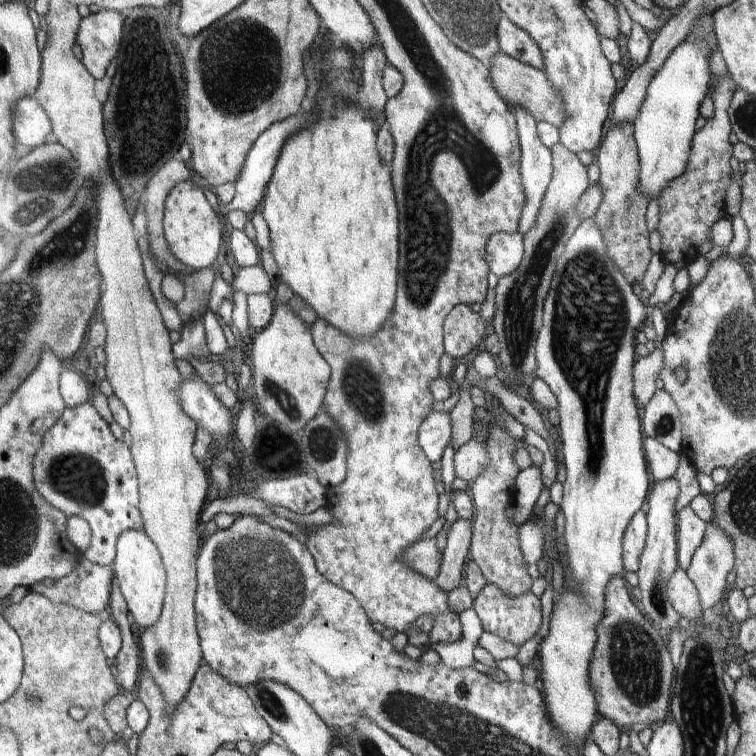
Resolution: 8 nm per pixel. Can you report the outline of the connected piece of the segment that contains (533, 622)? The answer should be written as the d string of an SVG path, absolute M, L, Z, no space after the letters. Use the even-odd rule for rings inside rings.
M487 583L480 590L480 594L476 596L473 609L480 618L484 631L499 636L504 642L510 642L510 644L516 644L519 647L532 639L542 624L540 599L532 591L522 594L522 596L516 596L516 598L508 598L498 586L494 586L494 583Z

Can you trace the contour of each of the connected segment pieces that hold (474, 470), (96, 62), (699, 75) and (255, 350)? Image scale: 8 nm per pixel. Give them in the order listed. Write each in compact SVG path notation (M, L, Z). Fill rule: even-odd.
M473 437L470 442L463 444L453 458L455 476L463 478L469 484L473 483L488 464L488 452L484 438Z
M108 9L81 18L76 42L82 49L82 64L96 80L104 78L106 68L116 58L123 26L124 16Z
M712 14L702 16L694 30L690 32L690 36L678 44L668 55L664 62L664 66L656 72L656 76L652 78L646 98L638 110L638 116L633 122L634 138L636 141L638 156L640 157L640 182L638 182L638 190L642 194L648 196L648 200L658 200L660 192L666 188L666 184L678 176L682 176L686 172L688 159L690 158L690 149L692 148L692 139L696 130L694 128L696 120L700 117L700 104L706 96L710 96L714 78L710 74L710 64L708 64L708 56L712 52L712 48L718 46L714 30L712 30Z
M275 298L272 320L260 333L252 338L252 349L249 352L251 376L254 378L254 392L261 410L270 418L288 426L290 430L302 430L309 420L313 420L322 408L327 384L331 378L330 365L320 356L311 335L311 326L296 316L286 302L279 303Z

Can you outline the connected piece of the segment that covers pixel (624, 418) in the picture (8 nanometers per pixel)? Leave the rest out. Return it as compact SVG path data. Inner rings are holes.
M594 218L581 222L556 262L550 290L544 300L533 375L543 380L556 396L562 440L560 451L566 468L559 508L565 518L563 538L568 556L568 578L563 582L560 598L551 612L549 632L539 644L535 666L542 678L538 685L544 694L546 714L558 732L576 749L588 740L590 728L601 717L596 696L588 686L588 666L598 640L596 626L600 624L606 608L606 584L610 578L622 576L625 570L622 558L624 532L632 517L646 502L650 490L651 478L648 477L649 469L642 450L642 425L639 406L634 398L633 376L638 357L634 350L636 334L649 322L644 303L636 297L632 285L608 256L602 232L594 224Z

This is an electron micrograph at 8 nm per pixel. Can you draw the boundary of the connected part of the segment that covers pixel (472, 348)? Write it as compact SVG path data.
M458 304L443 321L445 352L456 362L465 361L476 352L486 329L484 318L470 307L467 304Z

